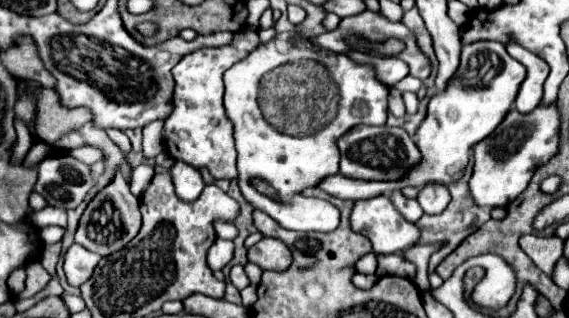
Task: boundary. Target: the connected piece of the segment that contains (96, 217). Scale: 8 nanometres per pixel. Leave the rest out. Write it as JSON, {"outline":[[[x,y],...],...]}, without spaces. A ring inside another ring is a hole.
{"outline":[[[116,170],[112,182],[108,186],[104,186],[86,206],[86,210],[78,222],[76,242],[80,246],[84,246],[86,250],[92,250],[100,256],[110,256],[110,254],[122,250],[124,244],[128,244],[138,234],[140,226],[142,226],[142,218],[140,218],[140,210],[138,210],[138,200],[130,192],[130,186],[124,180],[124,176]]]}

